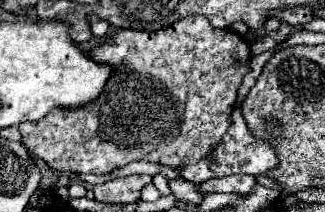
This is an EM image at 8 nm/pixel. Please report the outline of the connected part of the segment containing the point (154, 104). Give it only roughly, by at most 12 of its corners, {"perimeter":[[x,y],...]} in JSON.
{"perimeter":[[206,16],[116,30],[86,106],[18,126],[58,172],[180,170],[230,126],[250,48]]}

